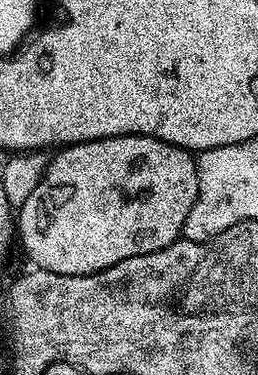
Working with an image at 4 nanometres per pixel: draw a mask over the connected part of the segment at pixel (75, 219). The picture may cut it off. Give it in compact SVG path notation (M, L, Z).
M121 135L120 137L102 137L96 141L82 141L76 145L68 145L60 148L56 157L52 156L47 163L47 170L45 175L41 179L41 183L37 183L37 187L33 187L33 195L29 195L29 199L25 199L25 203L18 206L17 209L17 241L18 244L23 244L23 249L27 252L27 257L32 262L30 263L34 268L44 269L45 271L53 271L57 275L89 275L90 273L96 273L97 271L105 271L109 267L113 267L117 263L121 263L125 259L133 259L137 255L149 255L153 251L161 251L165 247L169 247L173 242L180 240L183 232L183 224L185 219L189 215L189 211L193 207L193 203L197 200L197 191L199 190L199 180L197 179L197 167L195 166L196 154L190 149L182 149L176 145L170 145L165 143L161 139L156 137L146 137L145 135Z

